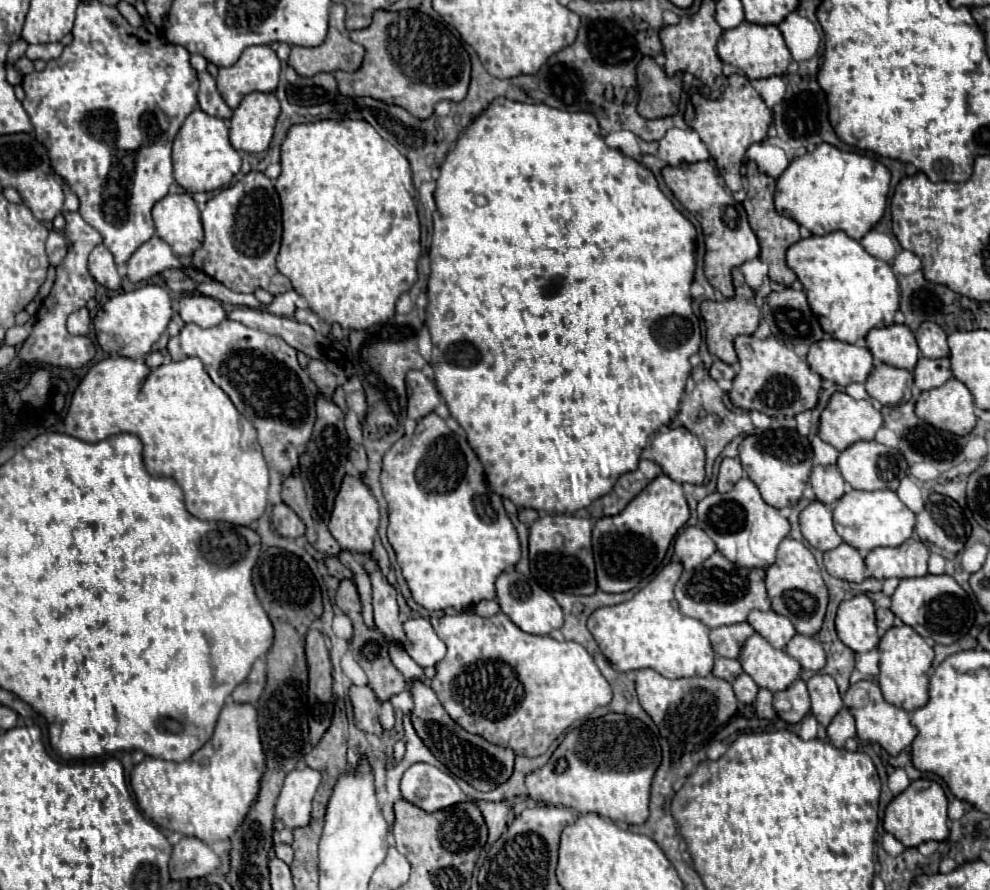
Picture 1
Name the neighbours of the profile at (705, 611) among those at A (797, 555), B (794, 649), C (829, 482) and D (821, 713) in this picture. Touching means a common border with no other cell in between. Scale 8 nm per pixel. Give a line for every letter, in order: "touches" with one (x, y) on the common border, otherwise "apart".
A: touches (767, 591)
B: apart
C: apart
D: apart

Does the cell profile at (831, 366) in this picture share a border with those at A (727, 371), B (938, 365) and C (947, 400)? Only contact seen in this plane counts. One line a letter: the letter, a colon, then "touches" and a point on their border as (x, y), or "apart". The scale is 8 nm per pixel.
A: apart
B: apart
C: apart

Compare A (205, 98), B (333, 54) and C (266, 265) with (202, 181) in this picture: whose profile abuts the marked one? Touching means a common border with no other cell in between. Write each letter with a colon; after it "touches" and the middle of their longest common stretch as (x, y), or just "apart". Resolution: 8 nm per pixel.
A: touches (212, 114)
B: apart
C: touches (222, 187)

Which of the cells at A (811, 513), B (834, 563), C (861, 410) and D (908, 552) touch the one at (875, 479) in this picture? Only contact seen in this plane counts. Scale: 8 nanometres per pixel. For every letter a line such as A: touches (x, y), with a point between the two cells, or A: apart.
A: apart
B: apart
C: touches (856, 442)
D: apart

